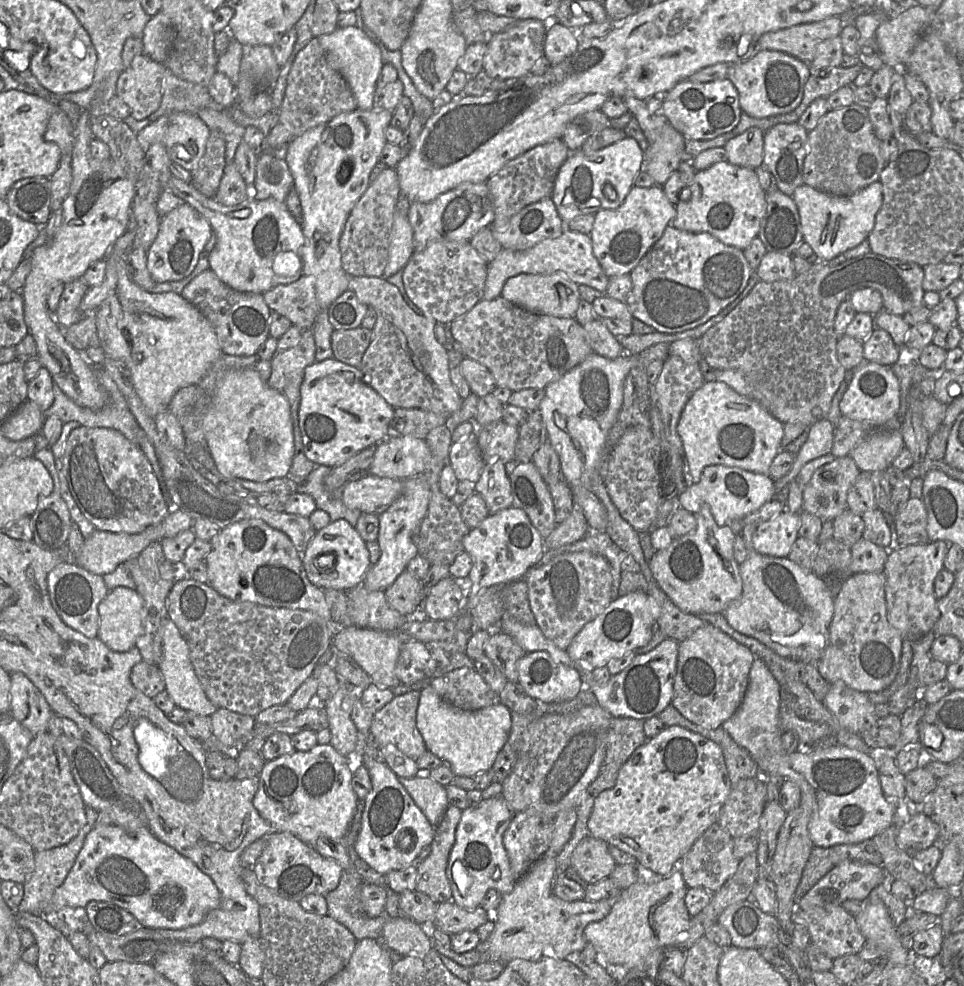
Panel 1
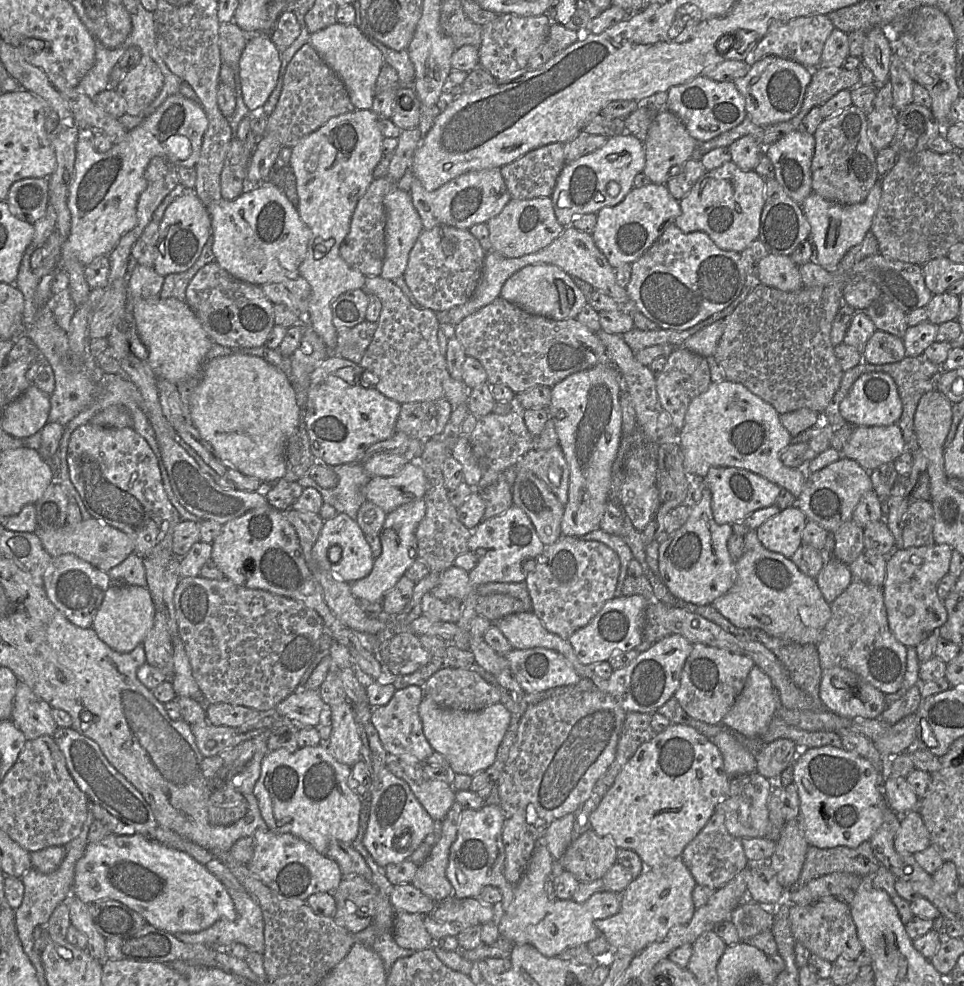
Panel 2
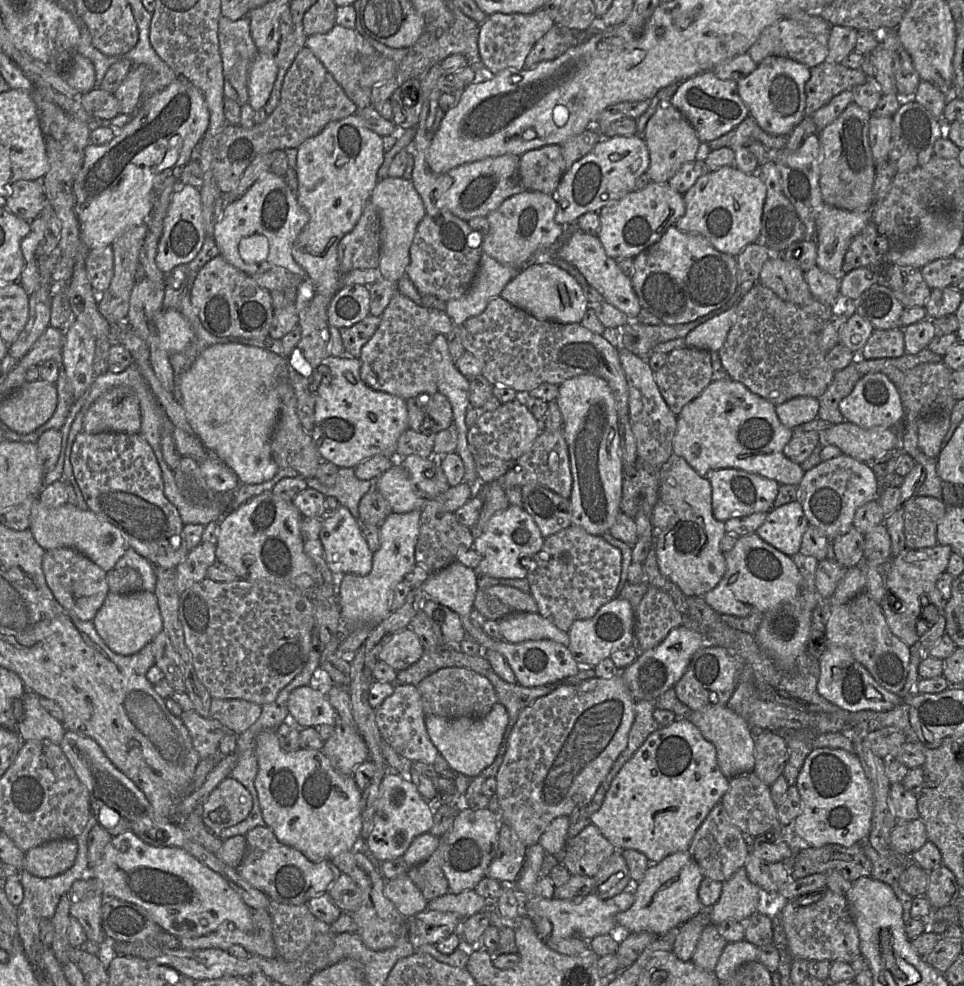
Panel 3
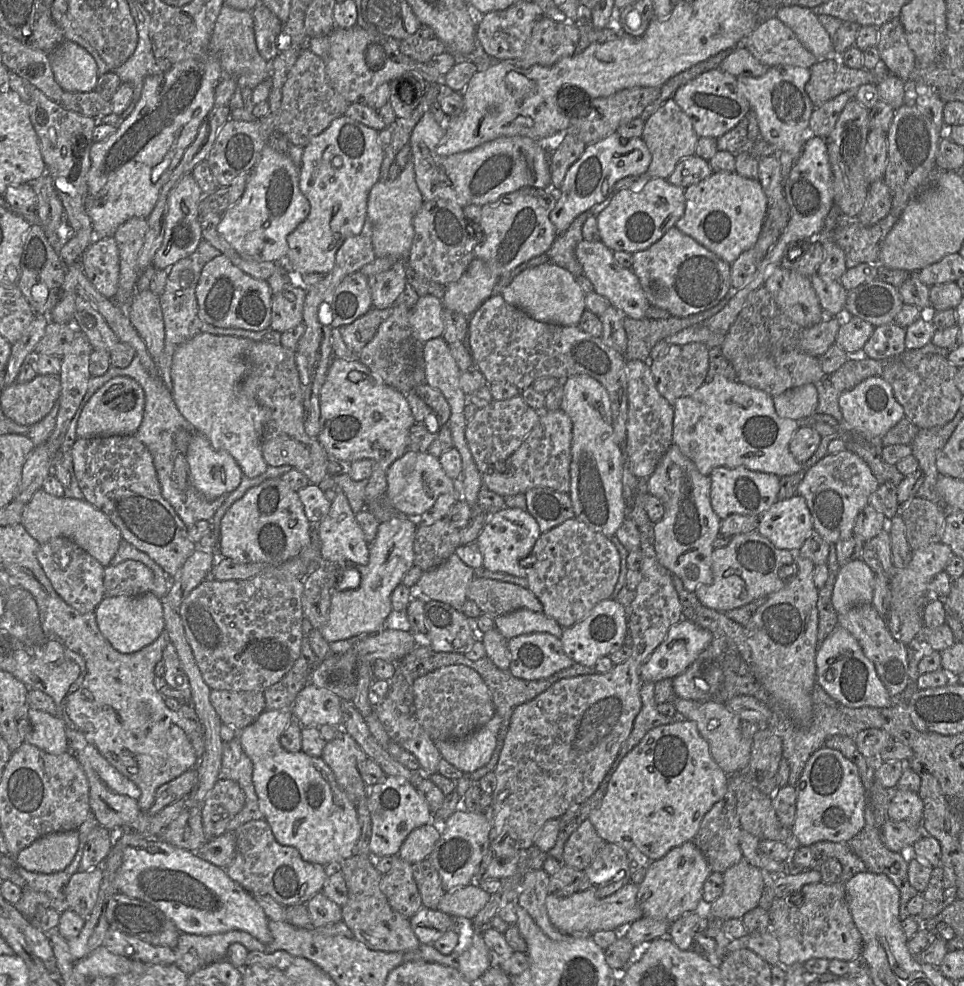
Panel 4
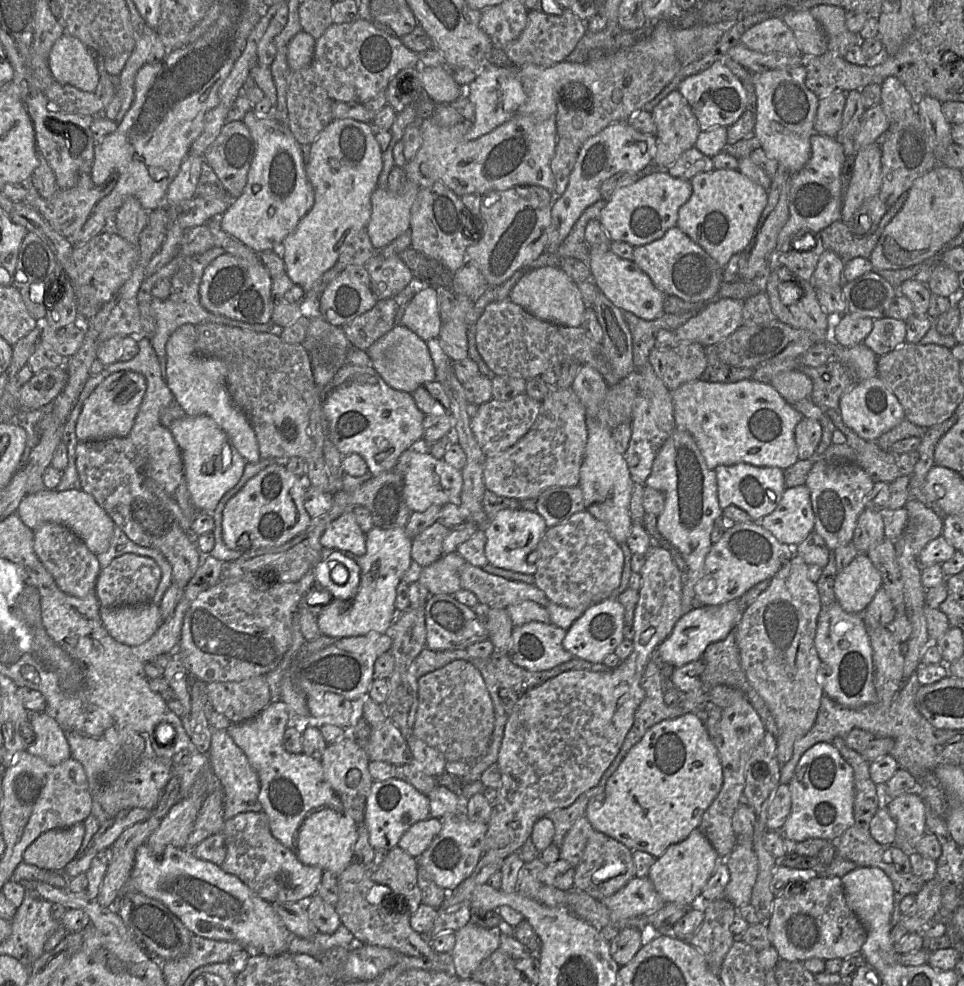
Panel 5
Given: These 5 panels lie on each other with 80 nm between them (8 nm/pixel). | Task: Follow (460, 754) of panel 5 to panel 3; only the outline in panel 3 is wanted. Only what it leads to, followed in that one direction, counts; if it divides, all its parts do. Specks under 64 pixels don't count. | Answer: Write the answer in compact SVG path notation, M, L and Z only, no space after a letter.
M441 668L424 678L417 685L417 689L421 696L422 709L425 716L481 718L487 715L492 706L498 702L496 691L490 681L467 668Z

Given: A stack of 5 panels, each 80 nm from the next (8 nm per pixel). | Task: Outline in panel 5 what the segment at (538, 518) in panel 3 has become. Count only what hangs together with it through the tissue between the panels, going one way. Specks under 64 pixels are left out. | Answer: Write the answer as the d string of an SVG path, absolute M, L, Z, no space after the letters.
M579 486L549 488L536 498L536 512L543 517L547 528L583 510L583 492Z

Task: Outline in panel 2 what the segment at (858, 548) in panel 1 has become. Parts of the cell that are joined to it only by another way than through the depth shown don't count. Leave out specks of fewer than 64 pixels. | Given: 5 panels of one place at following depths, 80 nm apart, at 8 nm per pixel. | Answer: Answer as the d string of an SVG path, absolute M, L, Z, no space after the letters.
M864 550L848 568L853 579L883 587L886 576L887 557Z

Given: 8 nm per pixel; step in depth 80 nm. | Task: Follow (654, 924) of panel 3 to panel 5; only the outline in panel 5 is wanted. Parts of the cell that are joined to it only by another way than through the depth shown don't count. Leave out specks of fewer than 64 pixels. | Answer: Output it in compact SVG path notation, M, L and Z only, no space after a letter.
M697 828L685 840L670 845L655 860L647 877L665 904L676 902L694 906L700 902L702 890L720 861L709 840Z

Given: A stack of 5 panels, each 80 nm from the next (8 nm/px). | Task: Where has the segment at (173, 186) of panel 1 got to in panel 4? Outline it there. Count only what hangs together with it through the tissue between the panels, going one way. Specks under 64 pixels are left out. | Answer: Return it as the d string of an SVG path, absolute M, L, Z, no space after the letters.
M267 144L250 172L243 195L222 214L217 231L243 259L282 265L289 273L290 283L308 293L326 275L301 274L293 270L287 260L287 237L310 211L310 203L299 188L299 175L300 168L288 154L282 154Z

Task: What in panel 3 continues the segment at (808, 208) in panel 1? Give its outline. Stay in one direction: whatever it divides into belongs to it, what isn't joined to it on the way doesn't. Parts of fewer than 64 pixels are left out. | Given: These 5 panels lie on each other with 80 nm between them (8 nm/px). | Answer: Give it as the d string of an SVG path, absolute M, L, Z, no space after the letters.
M824 203L815 219L816 265L842 276L842 263L850 241L871 221L871 210L847 211Z

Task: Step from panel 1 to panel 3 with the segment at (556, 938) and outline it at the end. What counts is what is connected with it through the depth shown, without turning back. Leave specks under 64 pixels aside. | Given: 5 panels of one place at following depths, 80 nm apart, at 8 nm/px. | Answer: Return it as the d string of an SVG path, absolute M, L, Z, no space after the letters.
M536 843L526 849L526 856L522 870L512 885L515 892L520 896L520 916L525 915L531 919L540 937L551 933L551 937L570 938L579 937L590 940L595 936L609 934L616 926L615 916L628 910L634 902L634 884L630 889L624 889L621 893L610 898L602 899L594 893L574 899L546 899L538 895L538 879L545 856L544 848Z

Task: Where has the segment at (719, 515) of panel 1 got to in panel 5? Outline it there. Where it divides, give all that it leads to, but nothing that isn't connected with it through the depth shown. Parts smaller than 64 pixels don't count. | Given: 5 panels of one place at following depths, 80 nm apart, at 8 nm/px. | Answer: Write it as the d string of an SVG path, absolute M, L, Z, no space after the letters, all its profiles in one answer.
M746 463L719 465L714 469L717 480L717 499L721 509L730 505L744 510L753 521L759 522L779 503L784 490L783 470L778 467L758 467Z

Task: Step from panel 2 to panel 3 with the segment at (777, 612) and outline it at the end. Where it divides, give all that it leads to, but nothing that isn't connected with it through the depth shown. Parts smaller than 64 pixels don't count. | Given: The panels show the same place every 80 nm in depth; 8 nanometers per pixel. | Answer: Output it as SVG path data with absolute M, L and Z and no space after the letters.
M757 533L739 537L733 549L724 556L726 571L723 578L703 596L706 604L717 613L736 617L765 614L799 595L802 576L792 558L763 541Z

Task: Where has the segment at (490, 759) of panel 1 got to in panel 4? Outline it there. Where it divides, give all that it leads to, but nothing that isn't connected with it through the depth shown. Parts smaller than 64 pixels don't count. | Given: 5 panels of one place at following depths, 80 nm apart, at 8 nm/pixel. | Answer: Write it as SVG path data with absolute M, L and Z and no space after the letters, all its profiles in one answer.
M495 713L489 722L468 737L455 741L436 741L442 758L464 773L487 764L497 744L501 718Z

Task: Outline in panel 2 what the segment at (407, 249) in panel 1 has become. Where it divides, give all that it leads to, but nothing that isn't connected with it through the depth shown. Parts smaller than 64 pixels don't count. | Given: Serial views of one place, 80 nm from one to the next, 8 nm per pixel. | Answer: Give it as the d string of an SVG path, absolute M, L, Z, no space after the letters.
M396 187L384 197L384 208L386 252L381 277L394 281L403 276L423 226L409 192Z

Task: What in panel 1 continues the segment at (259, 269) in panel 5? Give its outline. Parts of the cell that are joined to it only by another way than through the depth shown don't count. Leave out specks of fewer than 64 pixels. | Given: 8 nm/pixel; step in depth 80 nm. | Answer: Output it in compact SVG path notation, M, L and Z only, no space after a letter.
M206 269L195 277L184 288L181 296L211 323L225 354L255 355L269 337L272 311L264 301L263 294L234 290L222 282L211 269Z

